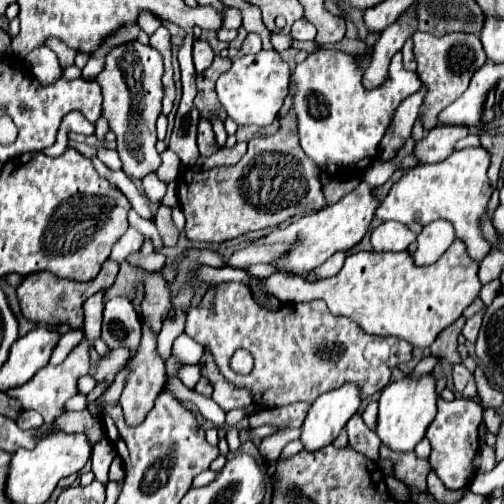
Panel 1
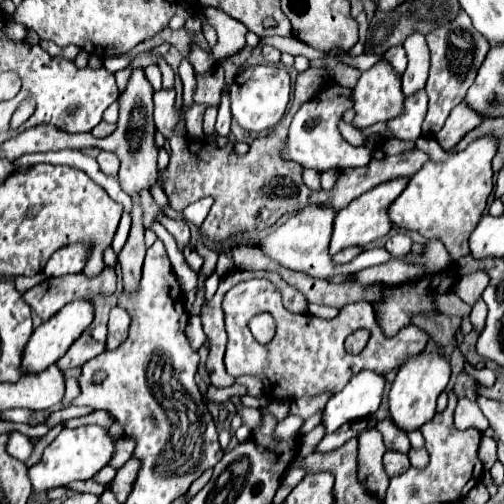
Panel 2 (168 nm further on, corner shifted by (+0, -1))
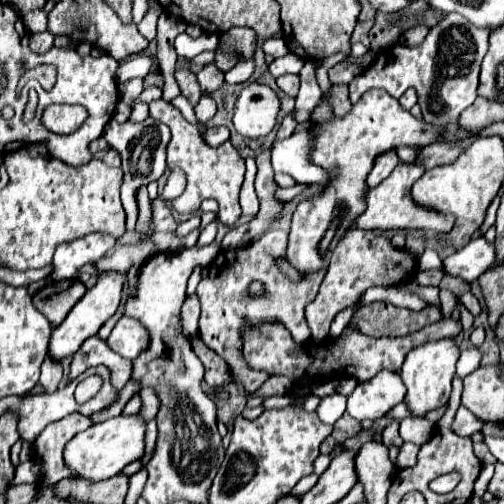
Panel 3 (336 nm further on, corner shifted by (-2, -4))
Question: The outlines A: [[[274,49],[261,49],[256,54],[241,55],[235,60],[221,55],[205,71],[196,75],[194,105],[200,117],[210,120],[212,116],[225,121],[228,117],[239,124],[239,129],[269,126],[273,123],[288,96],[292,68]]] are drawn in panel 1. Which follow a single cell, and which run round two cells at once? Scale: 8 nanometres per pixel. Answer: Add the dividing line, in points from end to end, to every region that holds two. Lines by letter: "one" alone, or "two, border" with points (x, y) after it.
A: two, border (232, 61), (228, 69), (215, 81), (214, 87), (217, 100), (228, 116)

